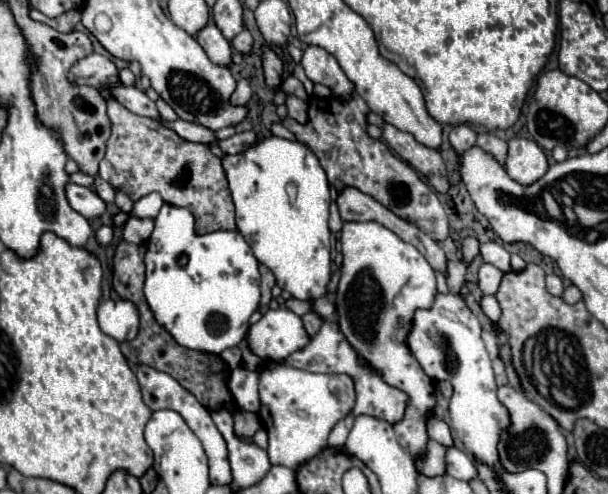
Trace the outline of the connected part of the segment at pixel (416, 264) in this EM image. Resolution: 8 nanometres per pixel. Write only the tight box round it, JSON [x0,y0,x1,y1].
[336,221,436,461]

